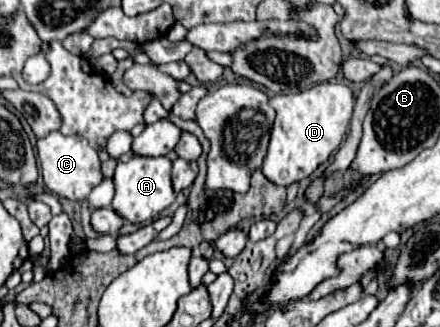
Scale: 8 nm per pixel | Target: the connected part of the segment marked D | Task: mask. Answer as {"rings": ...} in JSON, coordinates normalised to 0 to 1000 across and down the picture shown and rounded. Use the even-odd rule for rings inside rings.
{"rings":[[[739,248],[670,291],[620,291],[611,321],[630,352],[593,523],[616,560],[652,572],[670,554],[698,547],[770,450],[793,394],[807,303],[784,254]]]}

